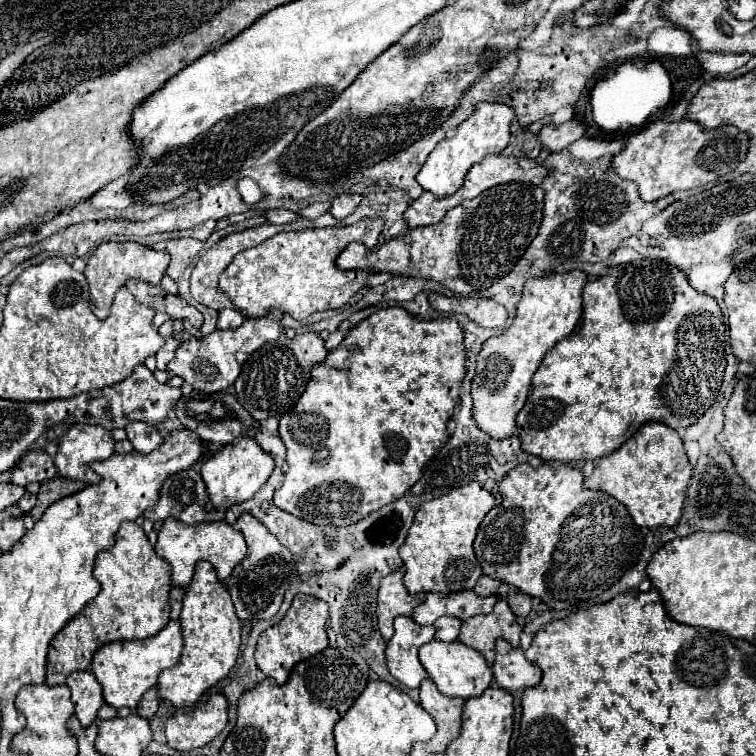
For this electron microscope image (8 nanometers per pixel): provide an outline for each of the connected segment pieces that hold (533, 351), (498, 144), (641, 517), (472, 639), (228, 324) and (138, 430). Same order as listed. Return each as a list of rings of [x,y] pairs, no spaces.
[[[582,271],[528,279],[512,325],[502,335],[490,337],[482,345],[476,375],[472,379],[472,417],[492,439],[506,439],[516,433],[516,415],[526,403],[532,375],[540,367],[544,355],[558,341],[568,337],[580,321],[584,285],[586,275]]]
[[[476,103],[474,113],[456,127],[452,137],[444,137],[436,149],[428,155],[426,163],[422,165],[420,173],[416,175],[416,181],[436,197],[446,197],[456,193],[466,173],[472,165],[480,163],[490,153],[502,153],[502,149],[510,143],[510,123],[514,119],[514,109],[502,103]]]
[[[650,421],[642,425],[634,437],[630,437],[630,441],[626,441],[610,457],[602,457],[596,463],[594,473],[584,479],[584,487],[600,489],[616,497],[640,527],[674,527],[684,507],[686,485],[690,477],[692,465],[686,457],[680,435],[668,425]]]
[[[498,599],[490,615],[474,615],[462,623],[460,637],[464,645],[480,651],[488,663],[494,663],[496,639],[506,639],[512,647],[520,645],[522,627],[504,599]]]
[[[222,309],[218,317],[218,329],[236,329],[244,321],[242,313],[236,309]]]
[[[142,421],[130,423],[126,427],[126,435],[132,441],[134,449],[140,451],[140,453],[154,451],[162,443],[162,439],[164,439],[154,425],[148,425],[148,423],[142,423]]]

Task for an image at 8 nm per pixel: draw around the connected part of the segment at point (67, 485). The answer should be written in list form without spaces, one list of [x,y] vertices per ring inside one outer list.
[[[54,477],[54,479],[42,483],[40,491],[38,491],[38,501],[36,501],[34,509],[30,511],[30,517],[34,521],[38,521],[42,517],[42,513],[46,511],[46,507],[50,507],[54,501],[58,501],[66,495],[72,495],[76,491],[82,491],[84,487],[86,487],[86,483],[72,481],[72,479],[66,479],[66,477]]]

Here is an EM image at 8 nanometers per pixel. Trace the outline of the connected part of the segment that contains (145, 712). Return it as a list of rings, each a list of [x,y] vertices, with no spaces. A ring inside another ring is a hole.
[[[152,687],[150,691],[146,691],[146,695],[142,695],[138,707],[136,707],[136,713],[144,719],[150,719],[154,717],[154,713],[158,711],[158,703],[160,703],[160,697],[158,697],[158,689]]]

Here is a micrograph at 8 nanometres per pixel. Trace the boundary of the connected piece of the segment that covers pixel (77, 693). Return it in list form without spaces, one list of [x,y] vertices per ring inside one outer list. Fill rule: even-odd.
[[[74,671],[68,679],[66,685],[72,691],[72,703],[74,703],[74,713],[80,723],[94,723],[96,713],[100,705],[104,705],[102,699],[102,687],[96,681],[96,677],[90,671]]]

